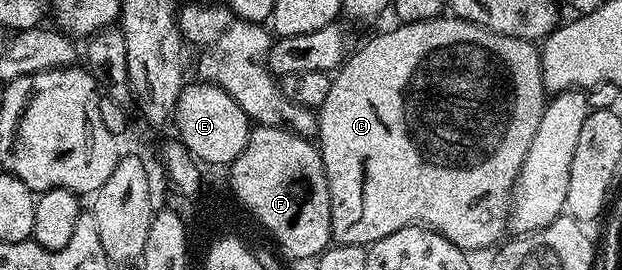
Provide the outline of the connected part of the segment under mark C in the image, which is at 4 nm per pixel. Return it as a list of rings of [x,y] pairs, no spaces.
[[[454,17],[395,25],[392,31],[383,31],[373,36],[368,43],[361,44],[356,51],[354,48],[344,59],[343,66],[334,72],[329,85],[329,97],[325,97],[317,109],[317,146],[323,158],[329,187],[332,240],[345,245],[370,245],[381,241],[381,237],[389,237],[389,233],[397,233],[397,229],[418,225],[441,233],[441,237],[468,253],[483,251],[491,246],[494,248],[504,238],[503,230],[508,230],[511,190],[543,116],[545,92],[539,52],[540,48],[534,42],[502,36],[481,25]]]

